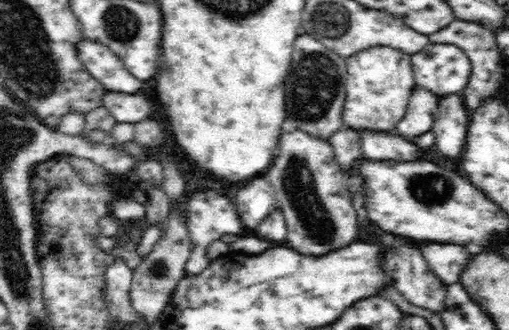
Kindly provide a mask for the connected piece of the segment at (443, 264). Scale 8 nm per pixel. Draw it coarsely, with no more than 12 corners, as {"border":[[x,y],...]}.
{"border":[[428,243],[424,259],[446,285],[456,283],[470,251]]}

